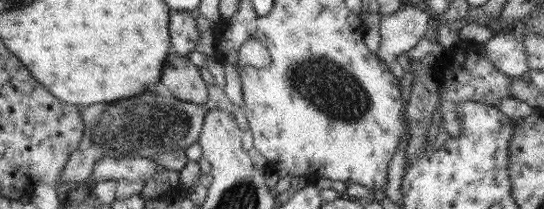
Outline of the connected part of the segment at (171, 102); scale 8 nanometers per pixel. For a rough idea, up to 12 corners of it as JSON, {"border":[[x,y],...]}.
{"border":[[162,83],[80,108],[62,183],[103,156],[151,158],[198,142],[205,106]]}

